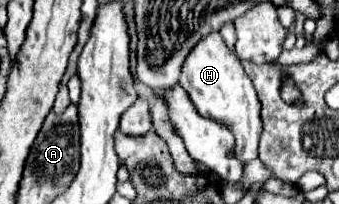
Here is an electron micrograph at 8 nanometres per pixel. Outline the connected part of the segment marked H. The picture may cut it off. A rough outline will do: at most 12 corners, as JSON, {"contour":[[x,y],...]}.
{"contour":[[219,33],[187,55],[179,85],[258,157],[259,99]]}

